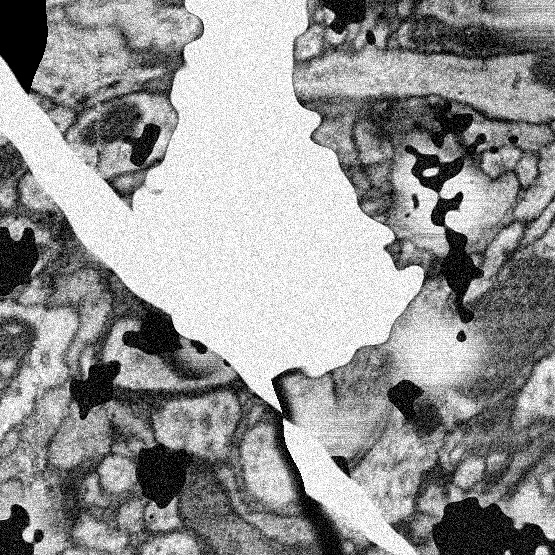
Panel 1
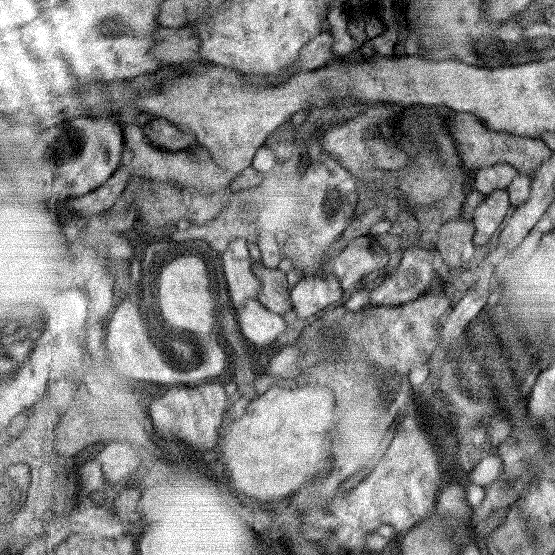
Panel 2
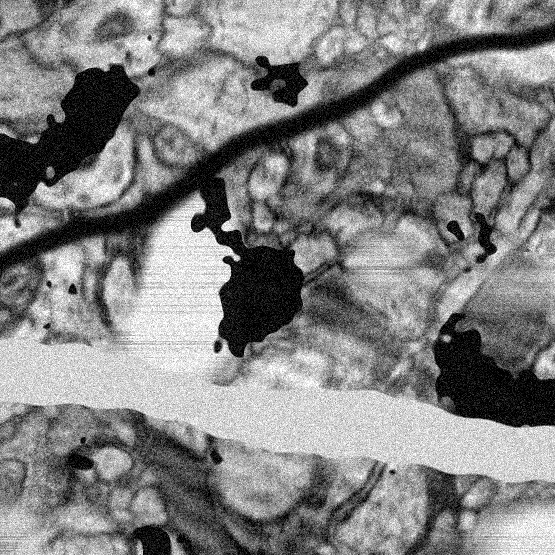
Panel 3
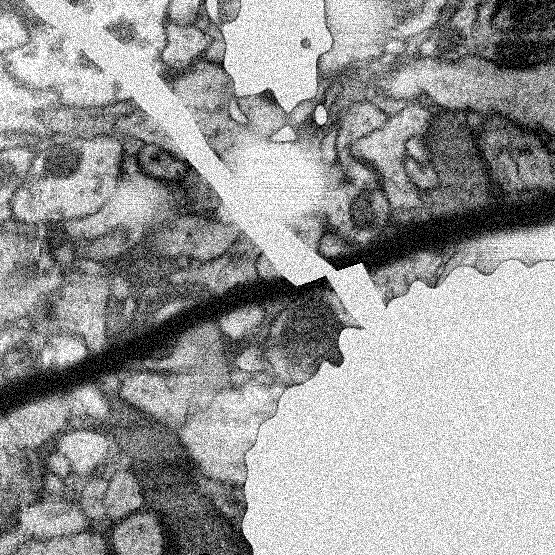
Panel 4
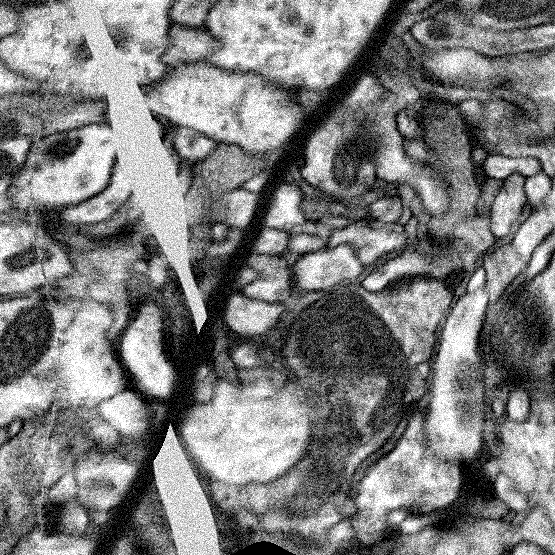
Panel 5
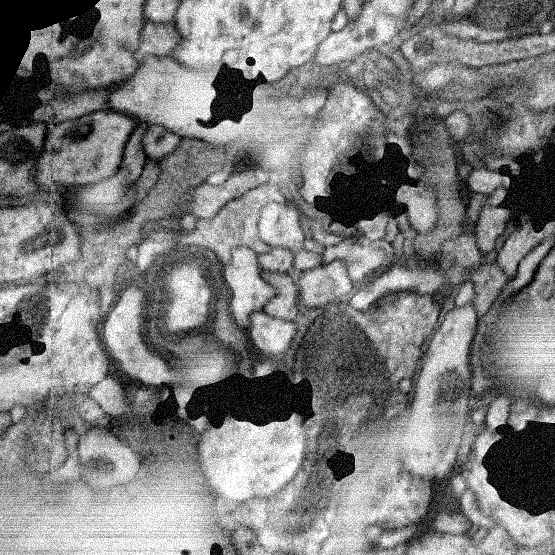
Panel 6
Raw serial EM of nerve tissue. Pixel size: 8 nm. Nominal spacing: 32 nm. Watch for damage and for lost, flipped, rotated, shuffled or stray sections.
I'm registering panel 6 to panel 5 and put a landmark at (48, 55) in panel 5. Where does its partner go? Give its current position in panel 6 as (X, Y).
(48, 48)

